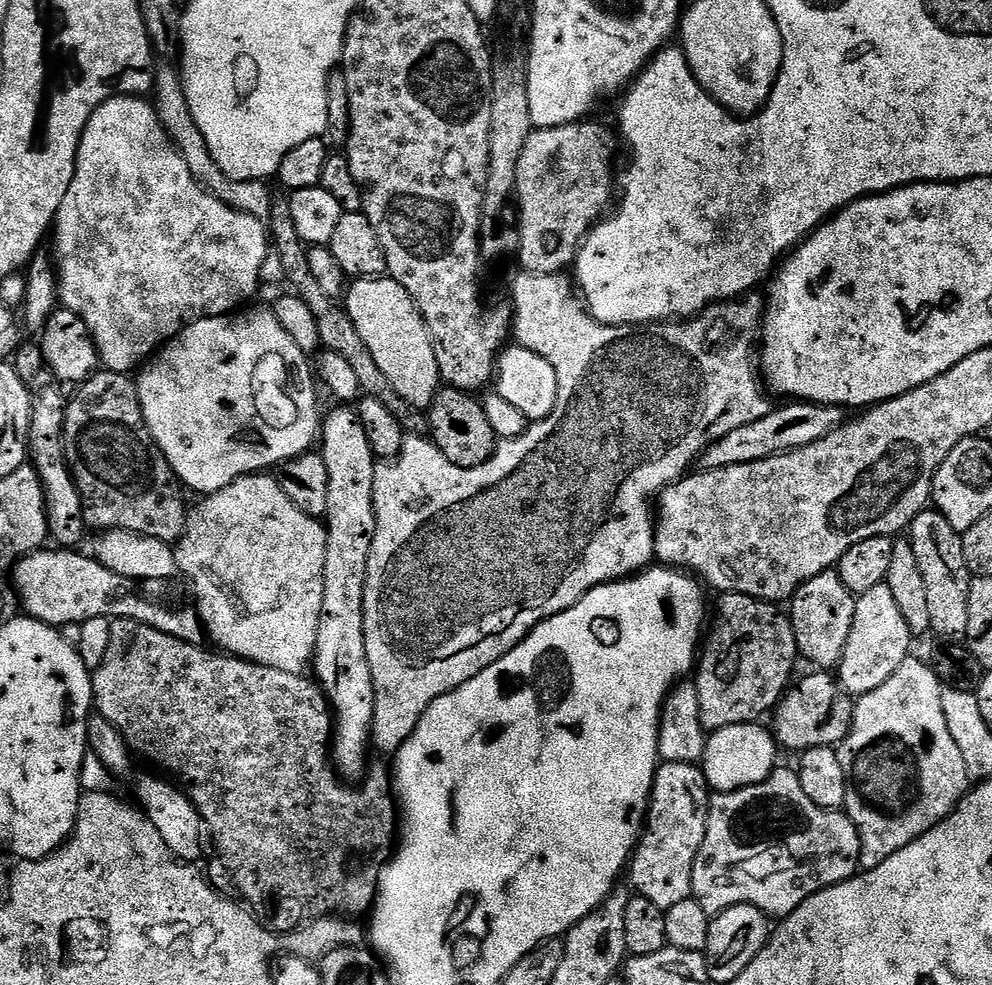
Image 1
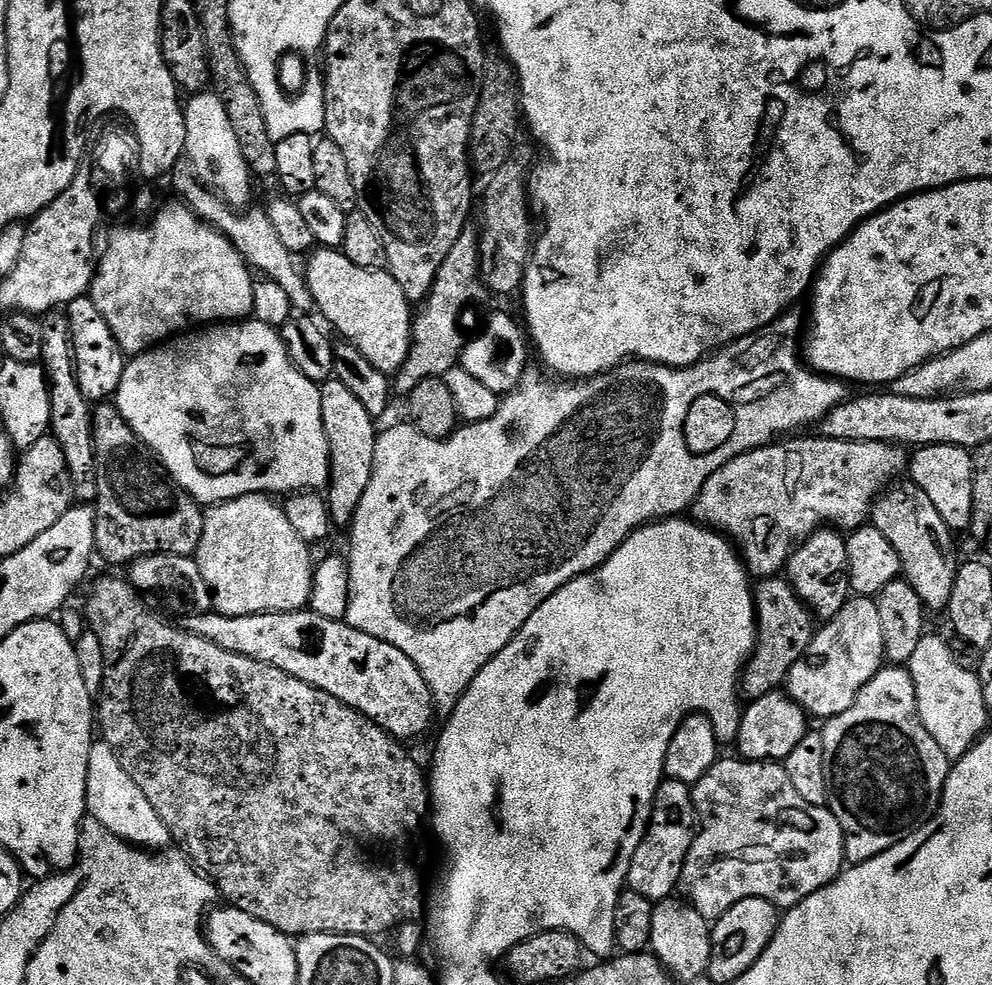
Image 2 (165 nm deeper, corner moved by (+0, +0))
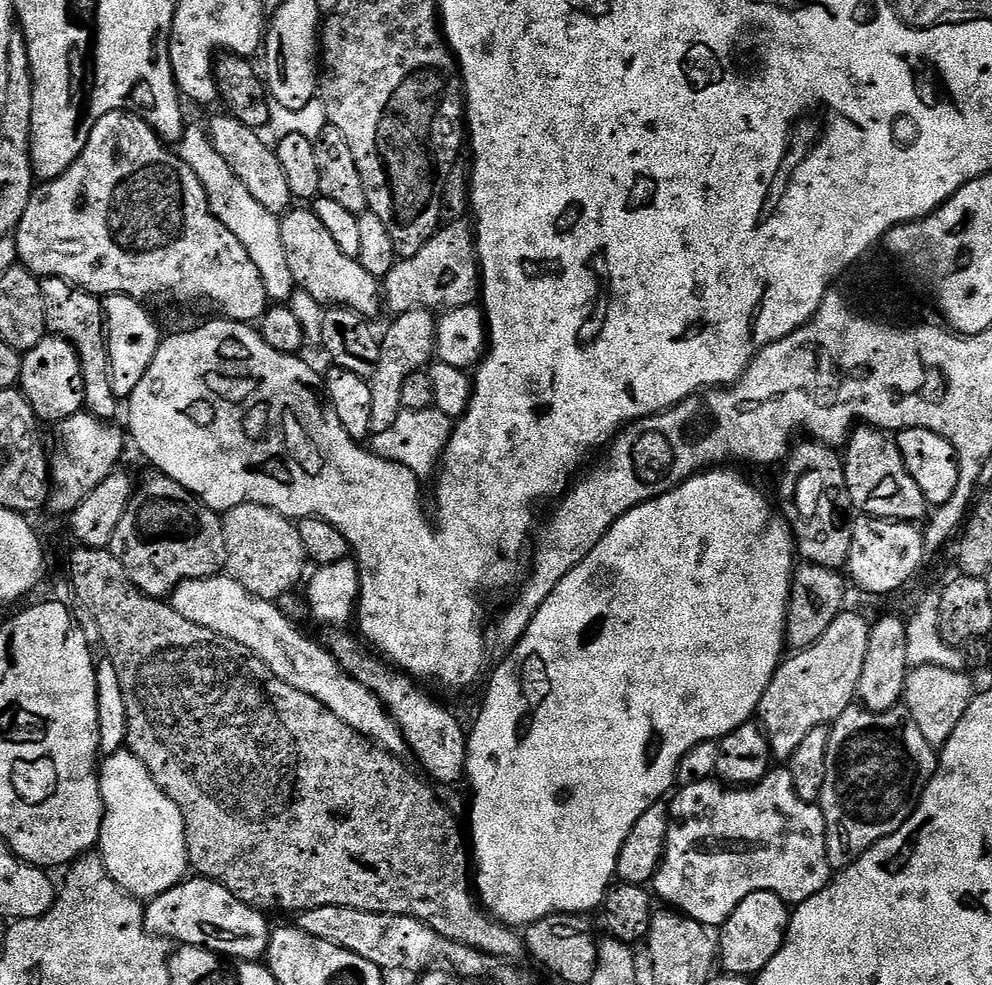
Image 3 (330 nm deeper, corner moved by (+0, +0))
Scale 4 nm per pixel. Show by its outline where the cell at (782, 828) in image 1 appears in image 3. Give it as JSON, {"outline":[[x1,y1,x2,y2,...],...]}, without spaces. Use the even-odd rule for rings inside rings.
{"outline":[[776,770,769,771,768,775,763,776,757,784,747,786,725,786,719,779,713,778,702,782,694,782,693,784,685,784,679,791,671,797,671,800,673,799,672,804,667,805,670,817,668,837,664,843,664,858,661,860,654,877,654,885,656,884,656,888,654,887,655,895,659,899,661,896,668,903,665,905,669,909,675,910,677,913,683,913,690,919,703,924,708,930,716,930,725,924,730,918,730,914,734,914,734,910,742,902,742,898,746,898,750,894,772,892,778,898,782,898,785,904,795,906,806,902,806,898,818,894,832,879,834,869,830,866,826,854,826,826,824,825,824,815,820,805,819,803,807,804,802,802,802,798,798,798,798,794,794,794,794,782,790,782,790,774,787,770,780,770,780,772,776,772]]}

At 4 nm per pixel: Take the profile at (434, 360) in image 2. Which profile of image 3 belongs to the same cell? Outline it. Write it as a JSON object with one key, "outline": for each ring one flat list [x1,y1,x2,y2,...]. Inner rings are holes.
{"outline":[[415,308,409,312,399,313,396,320,380,340,380,357,376,372,370,378,370,426,369,433,390,430,394,426,394,418,402,411,402,382,410,378,410,374,427,369,433,363,436,350,437,317,429,309]]}

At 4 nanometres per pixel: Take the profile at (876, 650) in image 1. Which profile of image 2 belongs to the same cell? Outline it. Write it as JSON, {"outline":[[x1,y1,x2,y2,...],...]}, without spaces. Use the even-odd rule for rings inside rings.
{"outline":[[871,596,848,599,834,619,821,628,824,629,813,635,804,656,794,662,786,681,786,691,794,702,803,706,809,717,821,716,821,721,827,722,854,706,854,698,858,698,862,686,885,667,886,657,882,618,876,600]]}

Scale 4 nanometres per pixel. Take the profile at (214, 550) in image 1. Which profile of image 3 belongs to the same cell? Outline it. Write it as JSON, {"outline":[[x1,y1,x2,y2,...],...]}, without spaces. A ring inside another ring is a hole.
{"outline":[[243,504,223,513,224,541,228,562,227,571,246,590,264,600,276,602,280,596,291,593,305,575,306,557,302,538,298,538,296,524,273,508,261,504]]}

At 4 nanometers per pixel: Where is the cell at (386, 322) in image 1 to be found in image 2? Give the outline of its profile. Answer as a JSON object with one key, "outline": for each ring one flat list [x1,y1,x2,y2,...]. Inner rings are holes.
{"outline":[[323,246,317,247,307,257,307,260,306,279,310,294,314,294,316,312,319,315,324,315,344,335,341,337,347,343,352,344,358,350,362,350,362,354,366,354,366,359,373,366,378,366,378,370,389,374,399,372,412,349,414,308,406,298,406,294,402,294,402,286,398,286,398,282,393,278,392,273,375,268,359,268,354,266,354,262,350,262,350,258,344,256,343,251]]}

